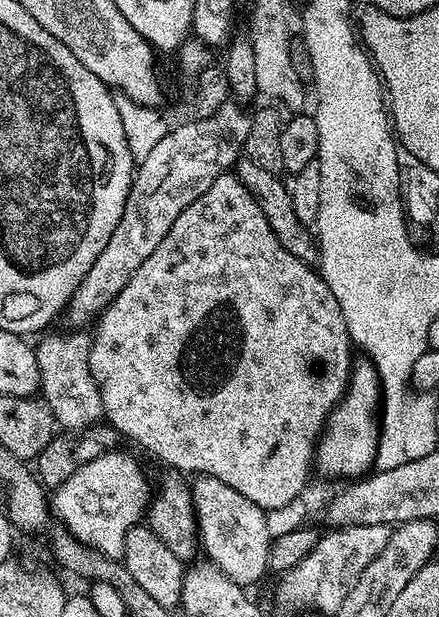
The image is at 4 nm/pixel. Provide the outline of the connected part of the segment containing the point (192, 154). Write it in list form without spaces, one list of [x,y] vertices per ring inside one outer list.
[[[229,101],[226,105],[222,105],[222,109],[218,109],[218,113],[210,113],[210,117],[189,118],[188,123],[180,123],[177,127],[175,124],[158,145],[150,150],[145,159],[138,163],[132,177],[130,193],[126,197],[126,209],[122,209],[122,217],[114,233],[110,233],[106,249],[98,253],[94,265],[90,265],[90,273],[82,277],[78,289],[74,289],[72,300],[68,302],[66,316],[68,315],[72,321],[73,328],[82,329],[86,327],[84,326],[86,323],[91,324],[99,320],[100,314],[114,301],[114,297],[122,293],[126,281],[134,277],[138,265],[142,265],[142,261],[146,261],[146,257],[150,257],[150,253],[154,253],[154,249],[162,245],[162,237],[166,237],[166,233],[170,233],[170,225],[178,221],[178,213],[182,213],[186,205],[194,205],[194,201],[198,201],[198,197],[202,197],[202,193],[206,193],[206,189],[214,185],[217,177],[225,174],[236,160],[241,158],[246,133],[250,133],[251,121],[251,114],[239,102]]]

